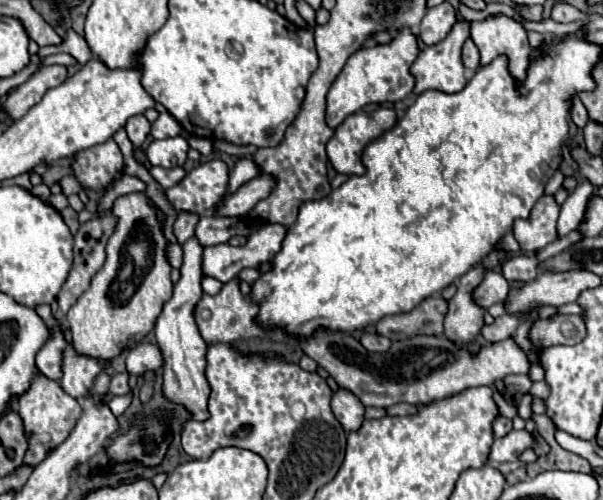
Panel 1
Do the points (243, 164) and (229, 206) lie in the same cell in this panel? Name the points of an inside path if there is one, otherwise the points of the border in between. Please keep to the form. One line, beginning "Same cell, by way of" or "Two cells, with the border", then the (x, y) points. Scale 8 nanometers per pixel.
Two cells, with the border (227, 194), (234, 193), (242, 185), (259, 176)

